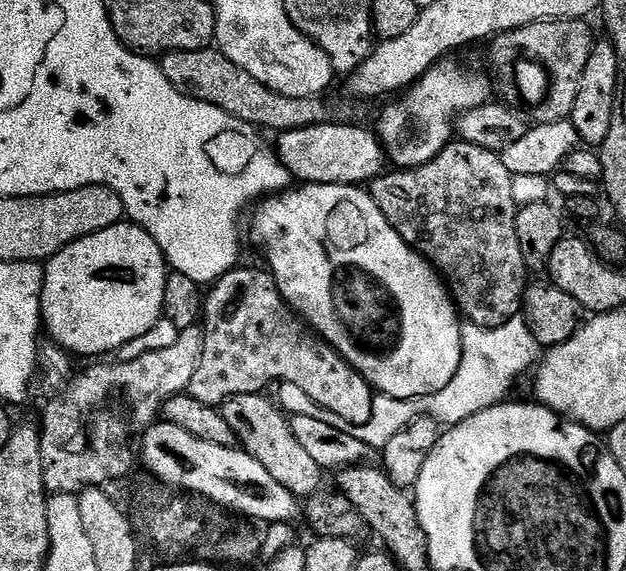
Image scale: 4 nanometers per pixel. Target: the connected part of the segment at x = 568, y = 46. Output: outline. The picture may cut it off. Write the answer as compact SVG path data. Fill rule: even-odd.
M560 19L557 22L535 22L518 30L516 34L503 37L504 44L490 54L494 67L508 74L515 71L519 60L524 57L538 65L548 81L544 97L541 99L537 119L540 122L562 122L569 119L586 64L595 47L592 30L587 19Z

